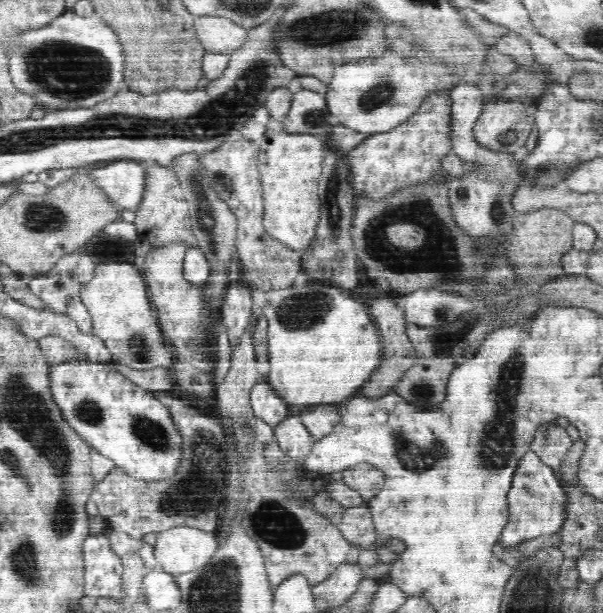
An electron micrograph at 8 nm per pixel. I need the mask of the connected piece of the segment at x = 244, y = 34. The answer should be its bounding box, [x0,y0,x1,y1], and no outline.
[192,16,248,53]

